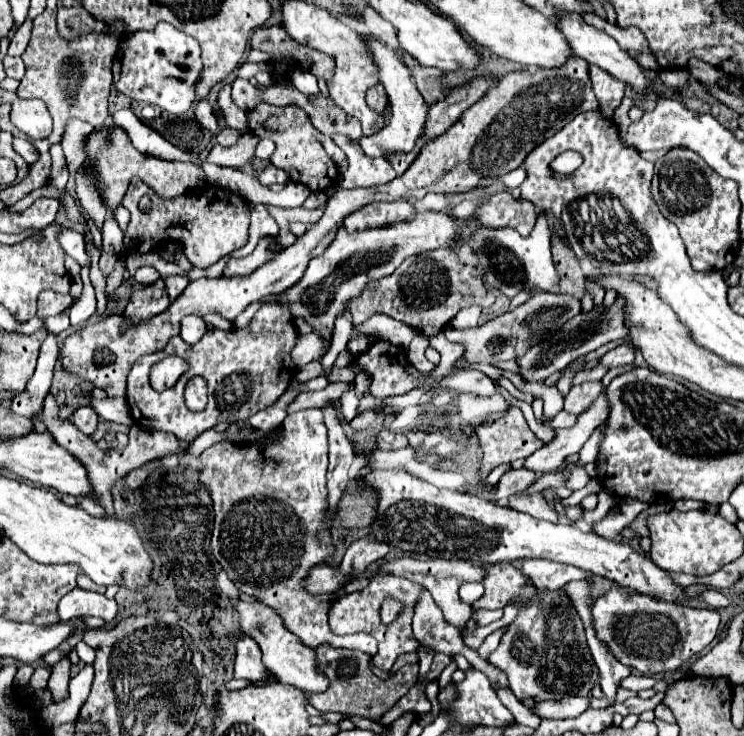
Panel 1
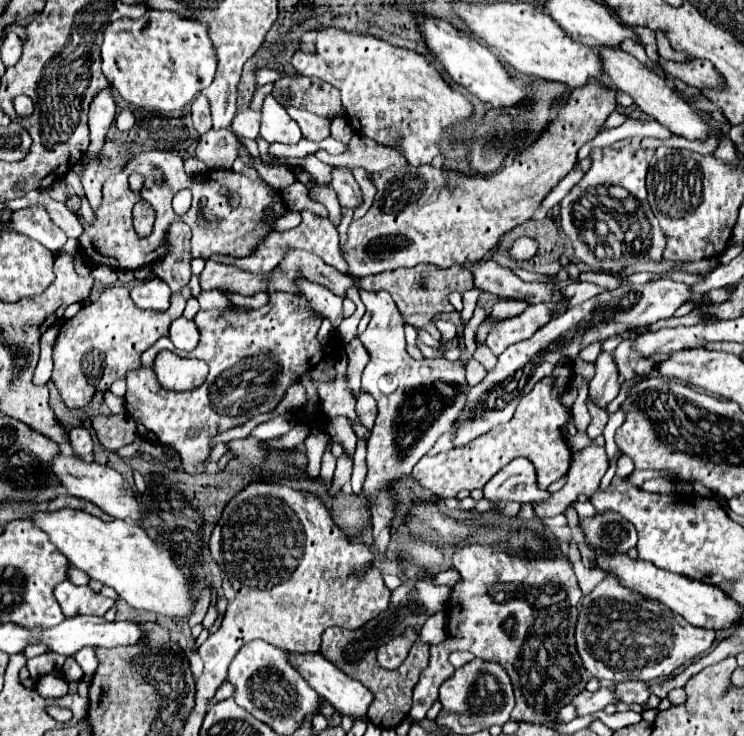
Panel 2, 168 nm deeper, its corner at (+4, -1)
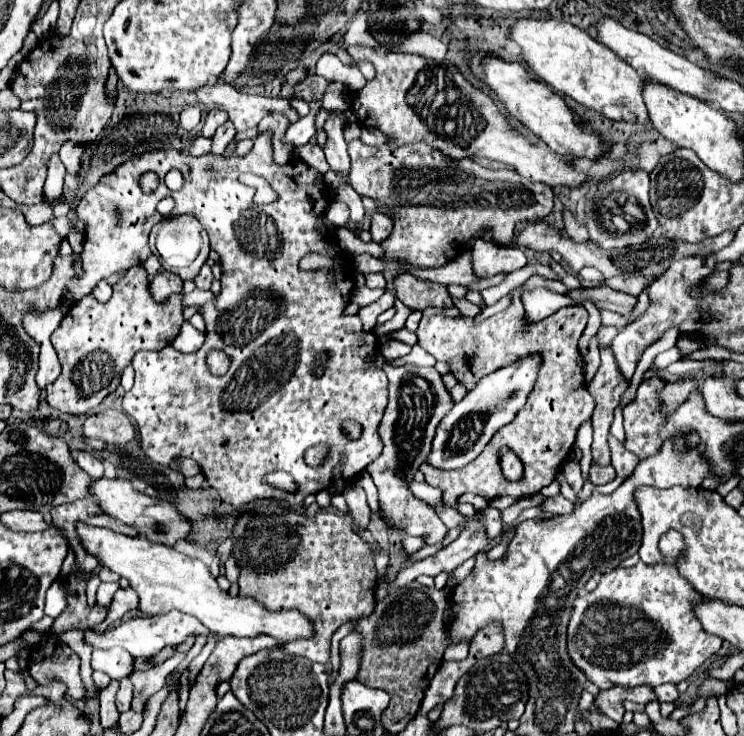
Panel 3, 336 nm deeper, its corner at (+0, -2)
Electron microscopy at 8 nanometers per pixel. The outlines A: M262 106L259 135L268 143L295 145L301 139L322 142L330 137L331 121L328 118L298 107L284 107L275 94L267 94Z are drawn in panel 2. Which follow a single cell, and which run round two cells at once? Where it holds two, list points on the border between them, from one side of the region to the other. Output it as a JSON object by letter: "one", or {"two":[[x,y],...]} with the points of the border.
{"A":{"two":[[286,107],[288,115],[297,124],[303,138]]}}

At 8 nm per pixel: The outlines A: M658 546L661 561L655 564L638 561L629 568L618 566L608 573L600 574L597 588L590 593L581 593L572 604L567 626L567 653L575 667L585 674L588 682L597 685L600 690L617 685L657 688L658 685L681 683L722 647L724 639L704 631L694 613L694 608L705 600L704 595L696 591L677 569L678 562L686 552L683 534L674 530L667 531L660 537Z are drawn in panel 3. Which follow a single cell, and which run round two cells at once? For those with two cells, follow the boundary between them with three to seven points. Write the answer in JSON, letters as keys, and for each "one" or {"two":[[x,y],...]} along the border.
{"A":"one"}

